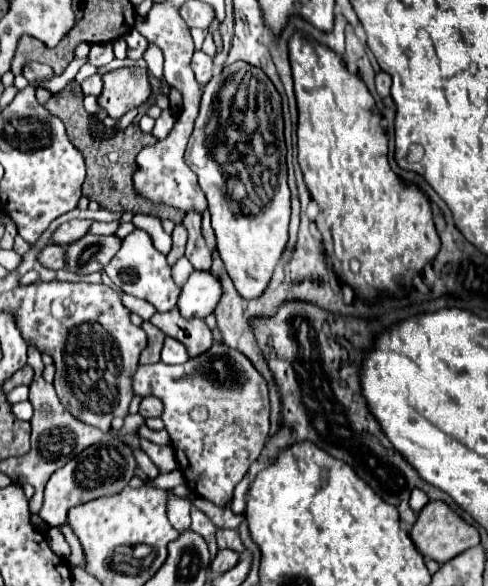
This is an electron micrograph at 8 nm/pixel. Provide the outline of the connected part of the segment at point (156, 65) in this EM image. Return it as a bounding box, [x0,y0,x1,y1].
[145,45,163,81]

